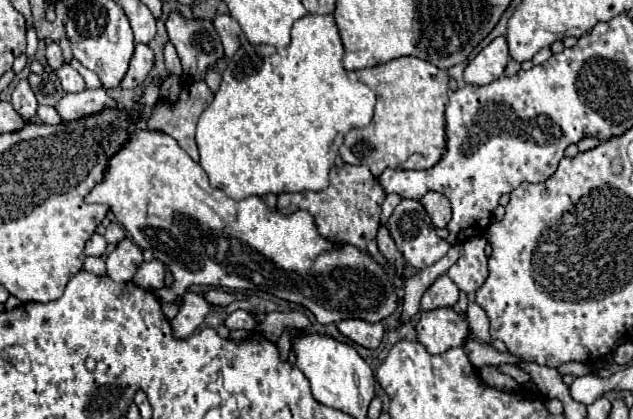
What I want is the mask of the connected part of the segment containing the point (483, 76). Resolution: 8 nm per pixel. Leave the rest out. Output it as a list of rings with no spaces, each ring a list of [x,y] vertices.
[[[504,36],[494,38],[484,50],[478,52],[478,56],[468,62],[464,70],[464,82],[484,86],[494,82],[498,76],[502,76],[506,64],[508,64],[508,44]]]

